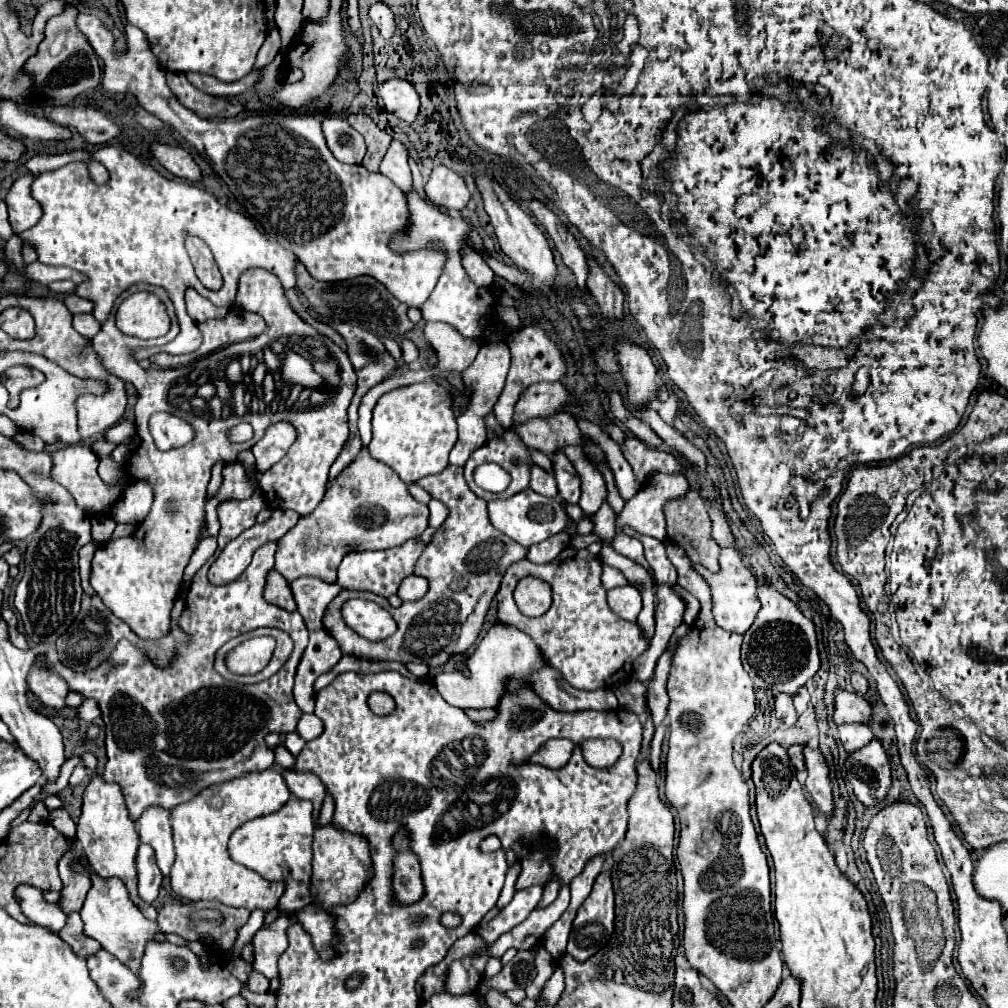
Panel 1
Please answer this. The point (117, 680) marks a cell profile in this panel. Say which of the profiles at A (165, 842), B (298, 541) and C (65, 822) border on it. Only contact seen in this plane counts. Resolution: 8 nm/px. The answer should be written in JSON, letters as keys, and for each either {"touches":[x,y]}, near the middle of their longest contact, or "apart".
{"A":{"touches":[151,806]},"B":{"touches":[273,555]},"C":"apart"}

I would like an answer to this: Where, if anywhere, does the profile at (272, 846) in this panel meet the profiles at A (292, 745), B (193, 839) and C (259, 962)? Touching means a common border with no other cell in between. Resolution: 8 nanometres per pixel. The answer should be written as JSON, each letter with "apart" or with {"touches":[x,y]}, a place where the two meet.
{"A":"apart","B":{"touches":[249,867]},"C":{"touches":[287,911]}}

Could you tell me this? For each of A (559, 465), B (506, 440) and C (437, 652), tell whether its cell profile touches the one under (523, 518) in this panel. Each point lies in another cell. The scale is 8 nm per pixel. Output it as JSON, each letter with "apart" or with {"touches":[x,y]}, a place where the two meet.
{"A":{"touches":[561,504]},"B":{"touches":[509,497]},"C":{"touches":[502,531]}}

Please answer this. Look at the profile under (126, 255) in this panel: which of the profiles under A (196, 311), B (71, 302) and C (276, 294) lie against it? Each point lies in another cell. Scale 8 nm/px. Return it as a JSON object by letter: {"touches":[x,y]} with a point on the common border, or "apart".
{"A":{"touches":[200,295]},"B":{"touches":[87,298]},"C":{"touches":[258,268]}}

